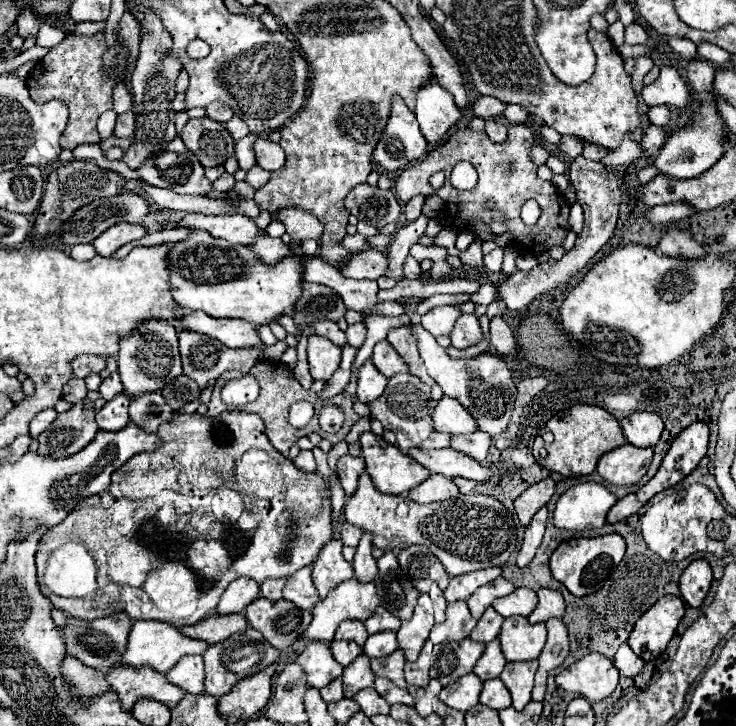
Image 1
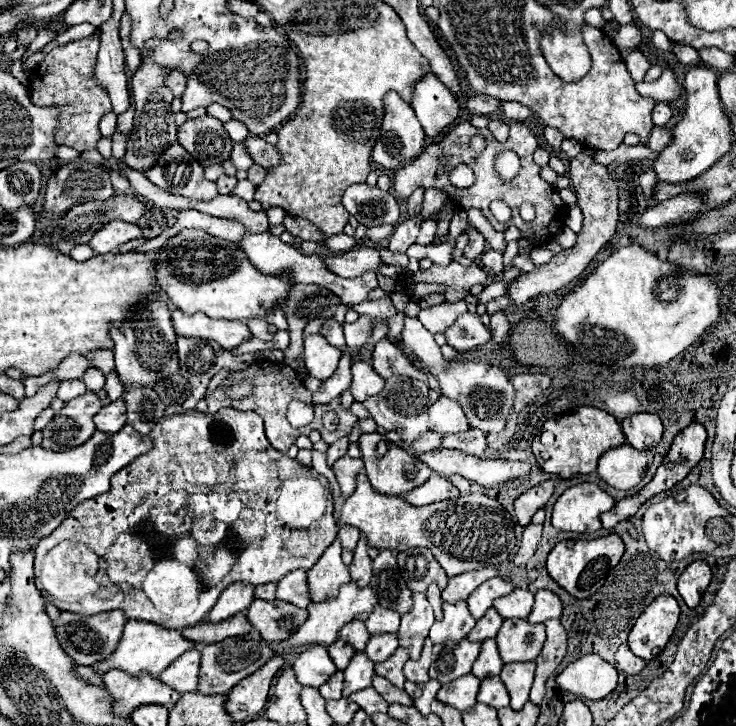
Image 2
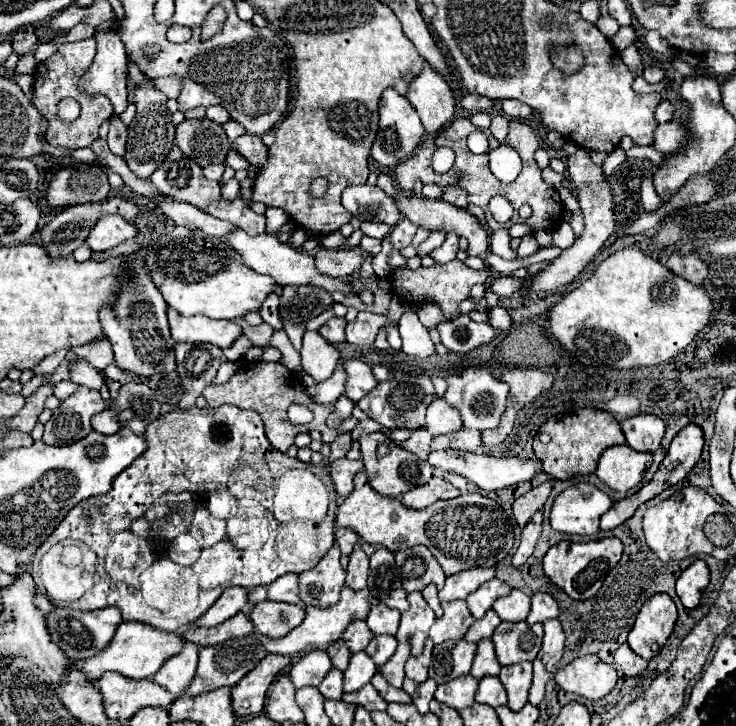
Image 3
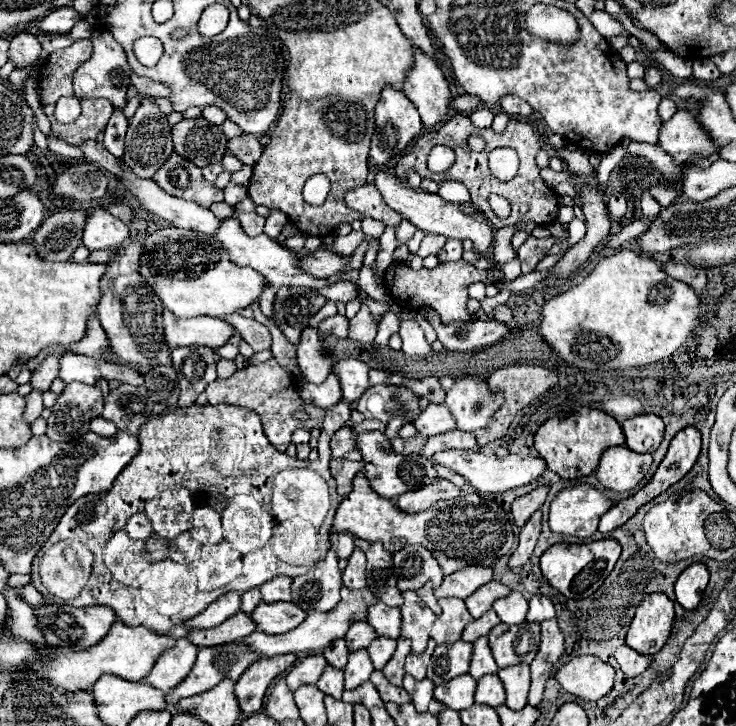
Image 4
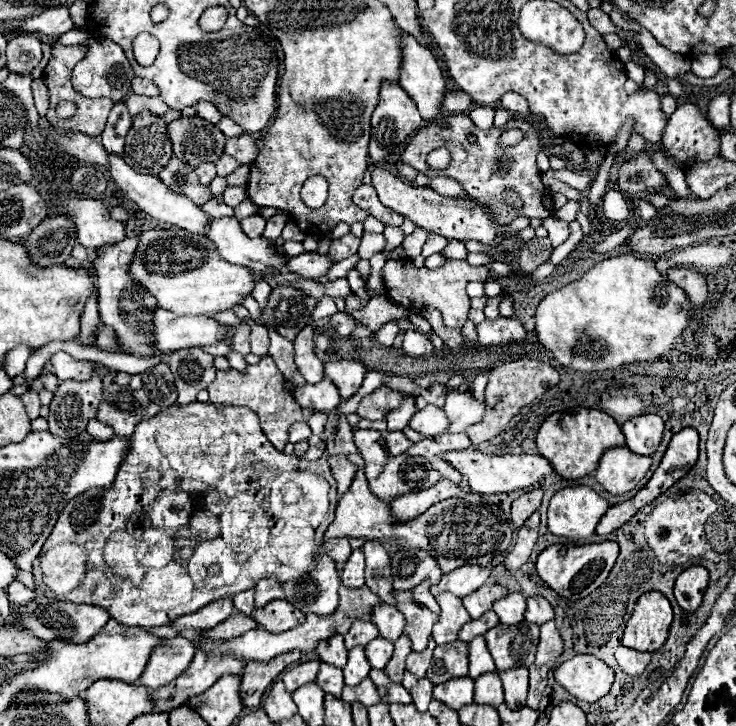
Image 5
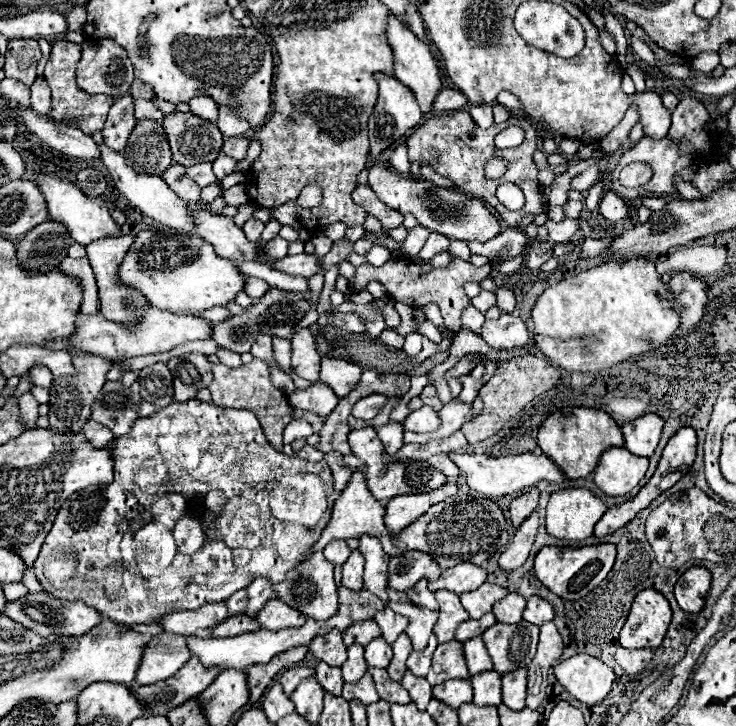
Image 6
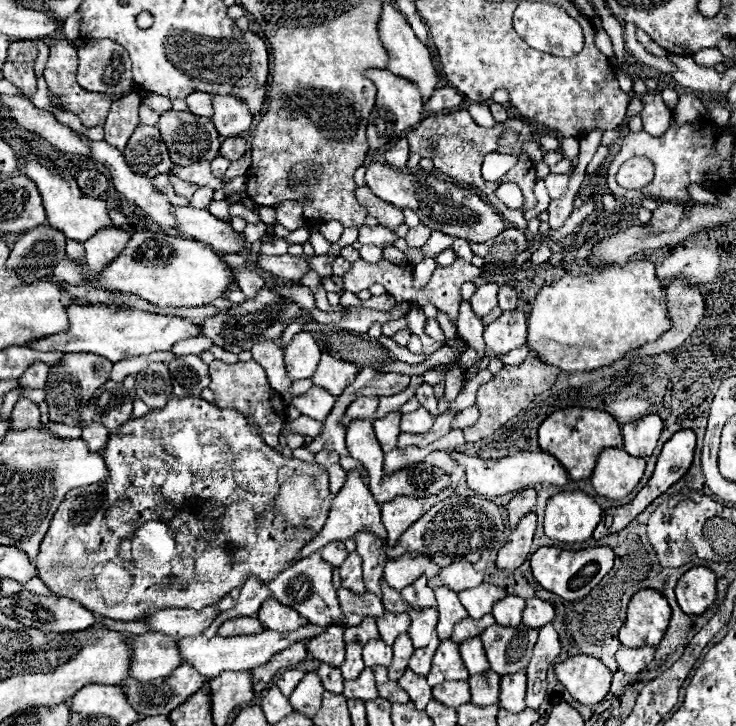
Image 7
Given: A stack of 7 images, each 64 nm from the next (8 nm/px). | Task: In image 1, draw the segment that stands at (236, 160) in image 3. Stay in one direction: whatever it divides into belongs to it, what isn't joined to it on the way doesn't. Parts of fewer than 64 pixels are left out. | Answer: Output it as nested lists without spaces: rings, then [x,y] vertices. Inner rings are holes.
[[[250,134],[248,138],[242,138],[242,140],[236,142],[236,158],[238,158],[240,168],[246,170],[246,172],[254,166],[254,148],[252,148],[252,144],[254,144],[256,138],[258,138],[256,134]]]

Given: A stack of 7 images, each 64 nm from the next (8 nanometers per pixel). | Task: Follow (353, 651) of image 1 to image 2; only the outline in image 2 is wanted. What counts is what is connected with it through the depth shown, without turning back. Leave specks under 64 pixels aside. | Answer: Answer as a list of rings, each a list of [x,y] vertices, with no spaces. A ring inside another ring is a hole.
[[[336,640],[336,642],[328,648],[328,652],[330,652],[334,664],[338,666],[338,670],[344,670],[344,668],[350,664],[352,656],[356,654],[356,650],[352,650],[352,646],[348,646],[346,642],[340,642],[340,640]]]

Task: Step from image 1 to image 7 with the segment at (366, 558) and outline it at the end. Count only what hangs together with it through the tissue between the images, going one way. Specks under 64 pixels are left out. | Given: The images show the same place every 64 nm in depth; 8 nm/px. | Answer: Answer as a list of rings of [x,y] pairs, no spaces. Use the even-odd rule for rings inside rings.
[[[358,552],[348,554],[348,558],[344,560],[344,564],[340,566],[340,578],[342,578],[342,586],[356,592],[356,594],[364,594],[364,582],[362,582],[362,558],[358,556]]]

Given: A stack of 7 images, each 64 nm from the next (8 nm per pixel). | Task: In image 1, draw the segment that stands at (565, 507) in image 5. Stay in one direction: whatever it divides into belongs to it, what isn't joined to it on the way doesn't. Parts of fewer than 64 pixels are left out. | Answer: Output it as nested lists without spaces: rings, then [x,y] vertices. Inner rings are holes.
[[[584,482],[568,488],[554,510],[556,528],[564,530],[594,530],[606,524],[608,510],[618,502],[606,486],[598,482]]]

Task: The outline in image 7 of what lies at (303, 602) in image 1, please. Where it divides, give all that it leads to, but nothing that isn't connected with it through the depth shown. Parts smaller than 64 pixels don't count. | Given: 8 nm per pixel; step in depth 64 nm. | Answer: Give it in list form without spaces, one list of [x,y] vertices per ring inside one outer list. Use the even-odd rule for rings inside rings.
[[[248,578],[248,582],[240,590],[240,598],[236,600],[236,606],[232,610],[226,610],[224,614],[220,614],[220,618],[216,620],[216,624],[212,624],[204,632],[204,636],[206,638],[216,636],[218,626],[222,622],[230,620],[230,618],[236,618],[236,616],[256,616],[258,610],[260,610],[260,606],[262,606],[262,602],[268,600],[268,598],[272,598],[272,592],[268,590],[268,586],[262,580],[258,580],[258,578]]]

